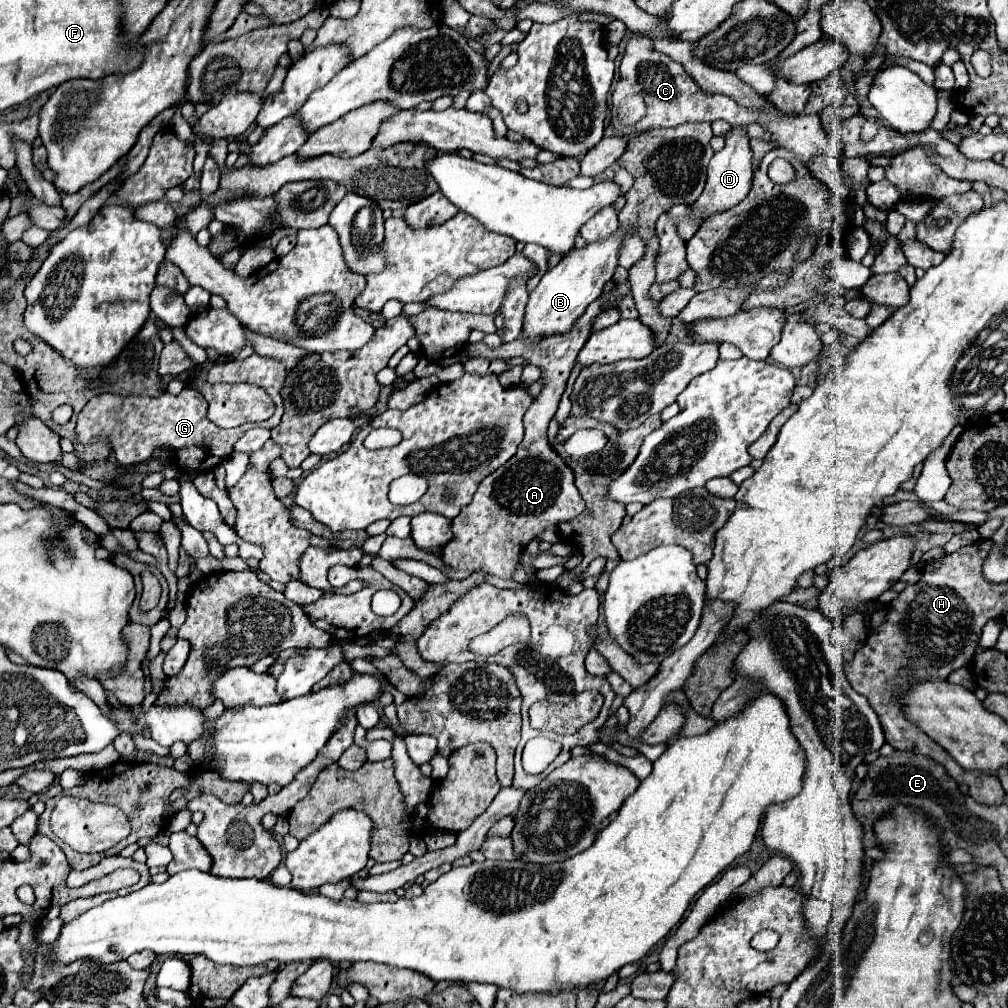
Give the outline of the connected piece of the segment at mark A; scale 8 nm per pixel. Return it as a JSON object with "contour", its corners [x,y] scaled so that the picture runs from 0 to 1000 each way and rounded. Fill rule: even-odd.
{"contour":[[[612,281],[608,289],[598,291],[594,297],[590,297],[578,314],[570,320],[570,326],[566,330],[559,330],[557,334],[541,334],[533,338],[515,338],[511,336],[507,342],[495,342],[495,344],[483,344],[479,338],[465,340],[461,346],[461,354],[477,354],[477,356],[505,356],[519,354],[525,360],[533,362],[537,366],[539,386],[523,406],[519,420],[521,420],[521,434],[513,445],[513,449],[495,465],[491,465],[483,475],[477,477],[469,497],[457,505],[457,509],[449,515],[449,529],[451,535],[443,545],[439,545],[439,559],[453,566],[465,566],[465,568],[481,568],[481,570],[493,570],[497,574],[507,574],[511,564],[515,563],[515,551],[523,543],[523,539],[533,533],[539,525],[555,521],[555,517],[563,517],[566,513],[572,513],[580,505],[580,497],[574,491],[568,469],[561,461],[561,457],[547,445],[543,438],[543,422],[547,414],[553,408],[555,396],[561,388],[564,370],[570,362],[570,356],[578,342],[582,340],[584,332],[588,330],[588,318],[590,314],[610,305],[614,297],[626,291],[626,281]]]}

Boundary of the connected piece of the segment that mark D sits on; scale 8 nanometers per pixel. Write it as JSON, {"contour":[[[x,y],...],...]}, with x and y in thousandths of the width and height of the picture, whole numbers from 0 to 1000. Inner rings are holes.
{"contour":[[[725,126],[725,130],[721,132],[721,142],[719,142],[717,150],[709,152],[705,162],[703,162],[699,188],[693,193],[693,197],[686,203],[684,215],[686,217],[693,217],[693,221],[697,221],[705,213],[717,211],[717,209],[729,205],[731,201],[735,201],[743,193],[743,189],[745,189],[745,178],[747,178],[745,156],[747,156],[747,150],[745,150],[743,136],[741,136],[739,128],[737,126]]]}

